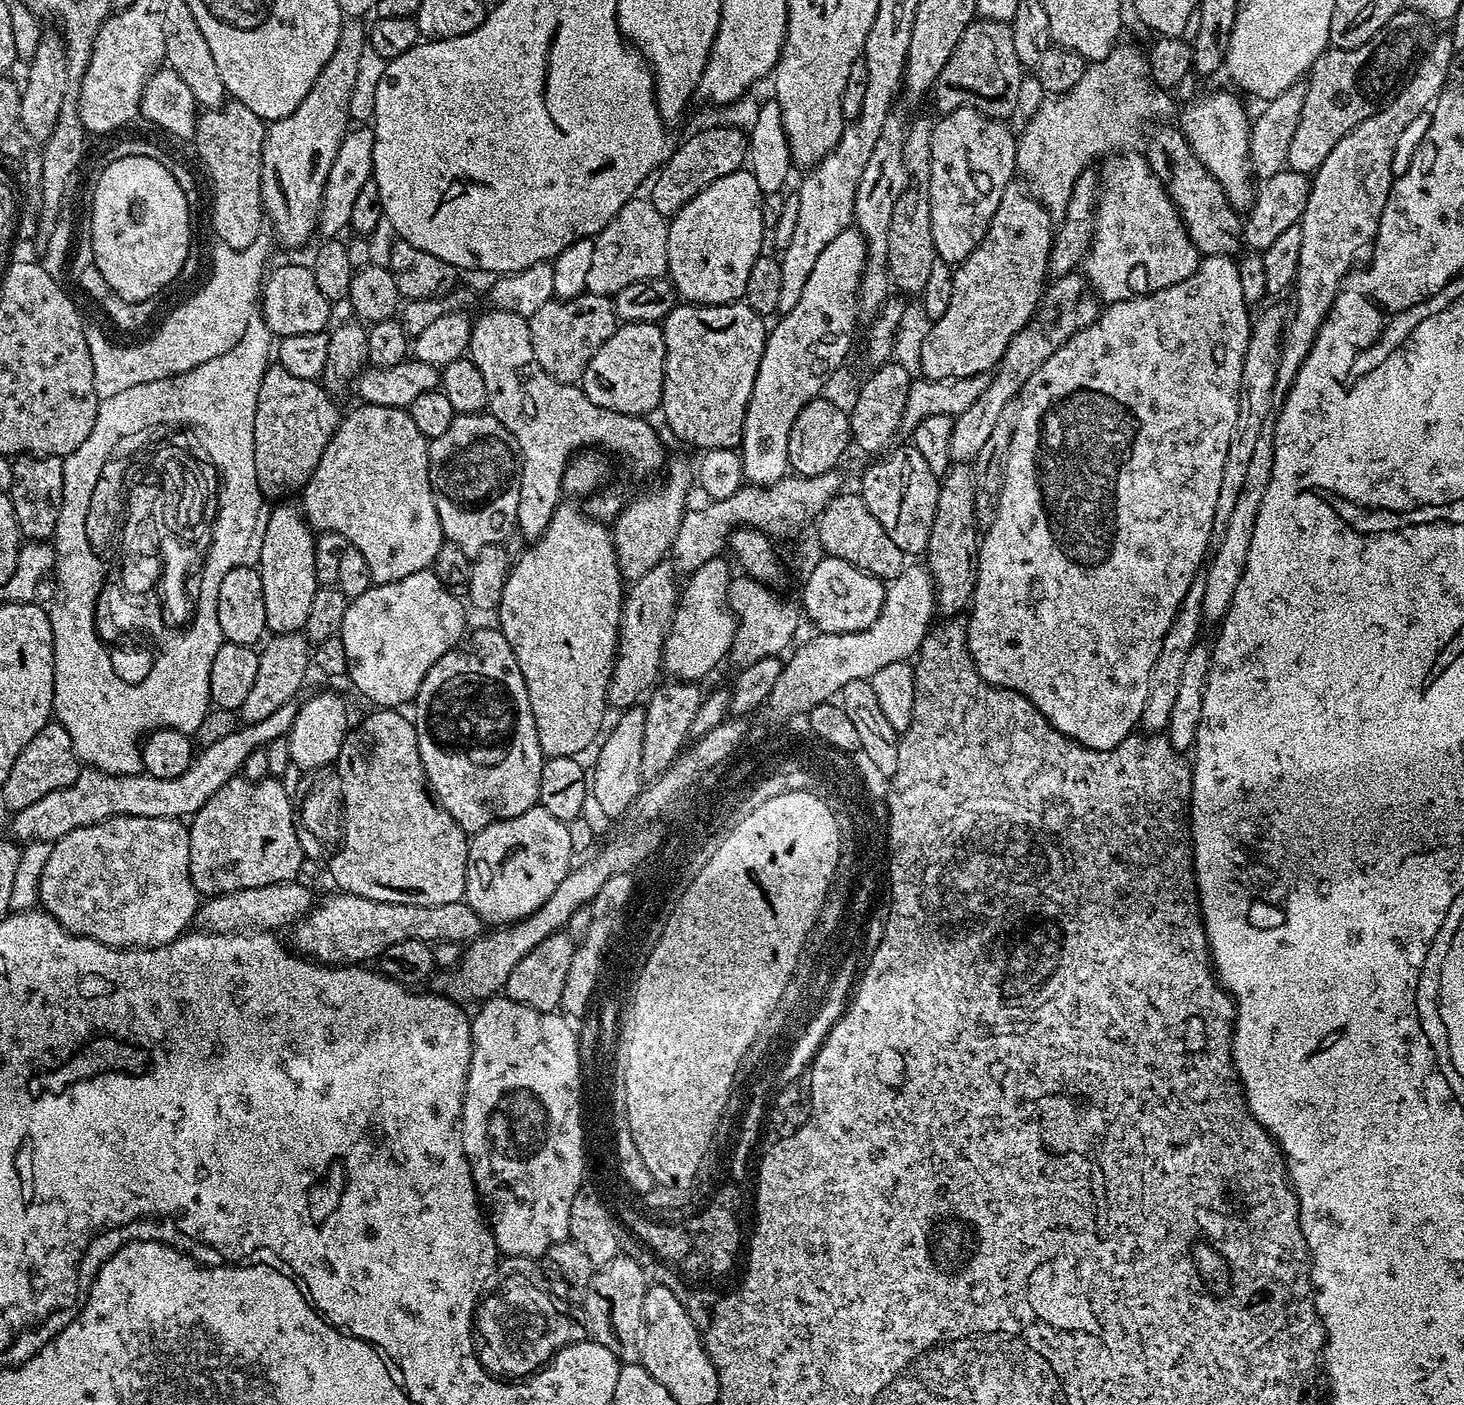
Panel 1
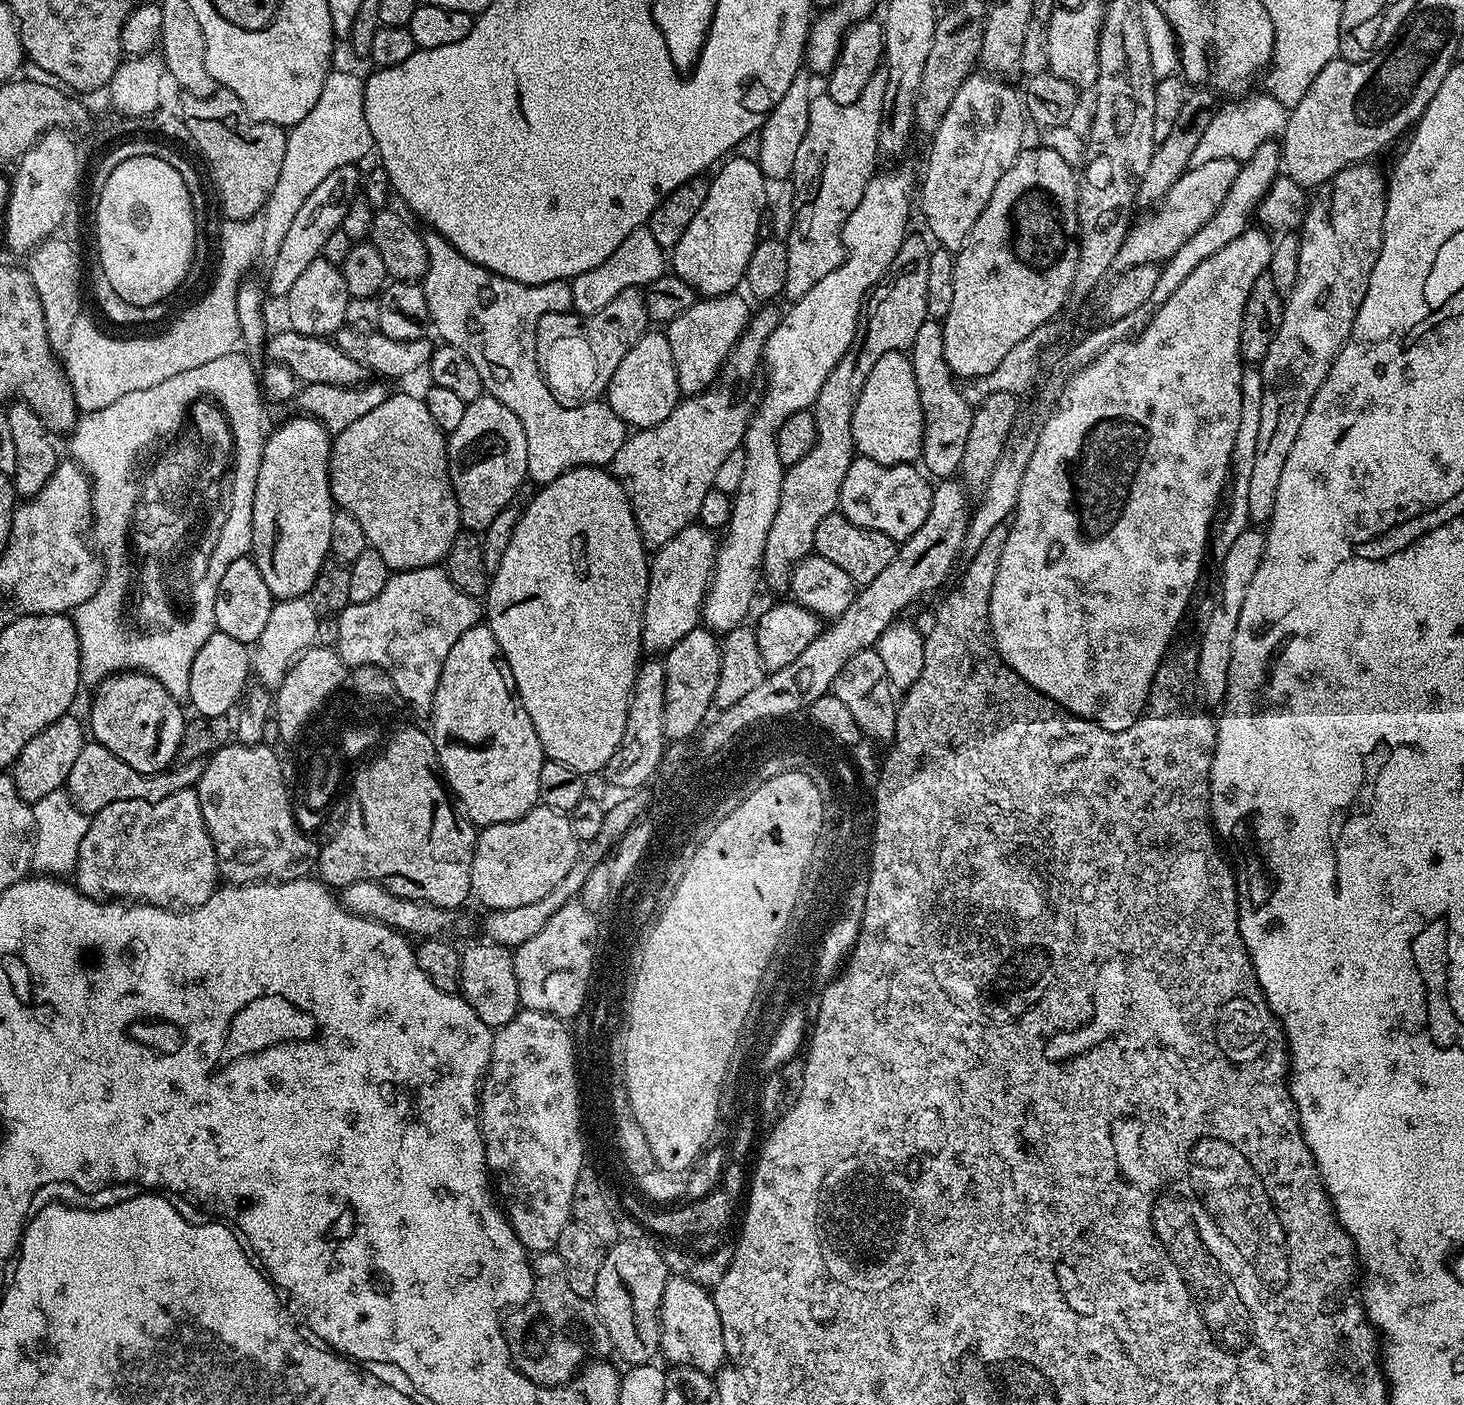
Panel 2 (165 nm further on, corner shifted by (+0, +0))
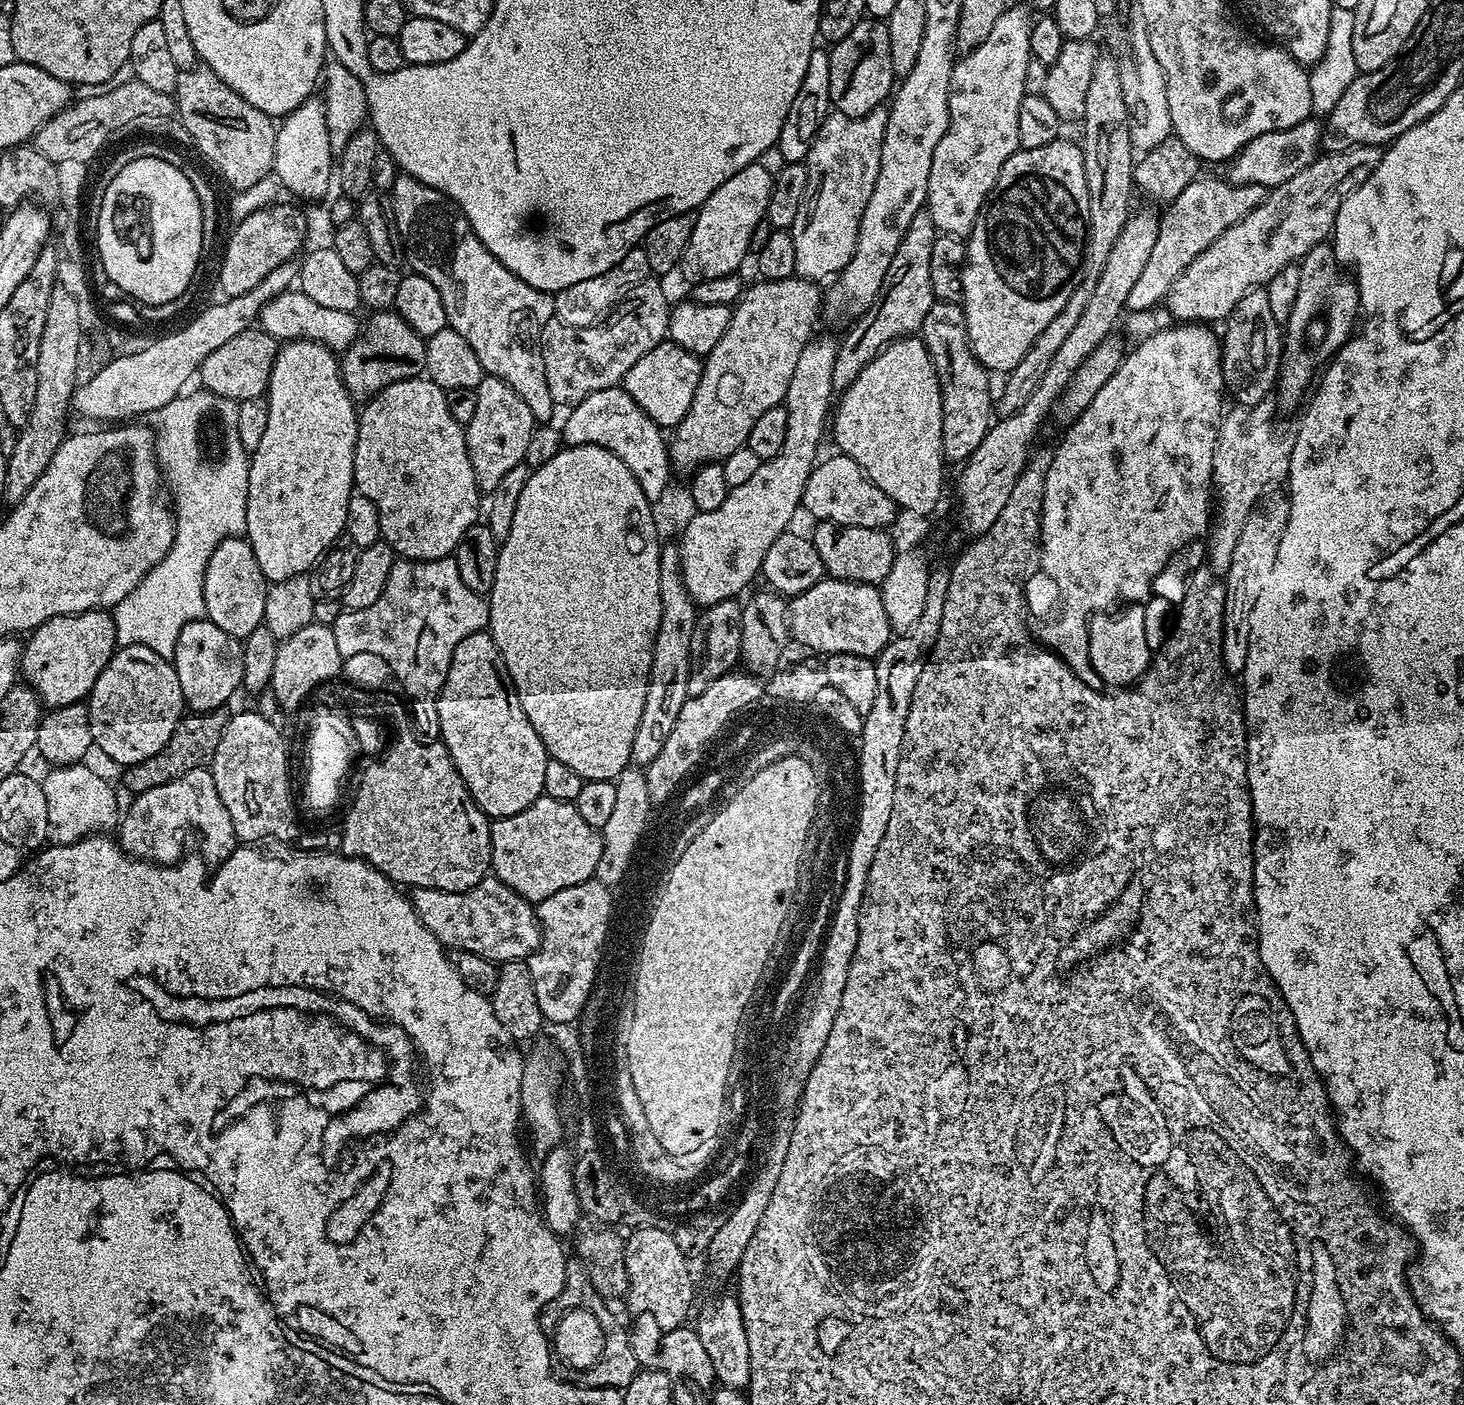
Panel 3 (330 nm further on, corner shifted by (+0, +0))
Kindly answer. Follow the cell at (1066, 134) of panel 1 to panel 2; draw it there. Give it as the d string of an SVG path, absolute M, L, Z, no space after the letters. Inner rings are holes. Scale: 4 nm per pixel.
M1267 92L1247 97L1248 102L1230 102L1222 110L1217 109L1199 139L1191 155L1189 167L1202 166L1219 158L1230 158L1245 162L1255 154L1263 143L1283 135L1288 121L1289 109ZM1252 96L1252 97L1251 97ZM1246 102L1246 103L1244 103ZM1244 103L1244 104L1240 104Z

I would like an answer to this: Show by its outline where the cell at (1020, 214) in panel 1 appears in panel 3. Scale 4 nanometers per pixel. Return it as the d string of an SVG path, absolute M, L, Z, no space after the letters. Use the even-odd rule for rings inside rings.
M1061 138L1050 142L1046 146L1037 148L1020 148L1013 156L1006 158L1002 170L998 174L998 182L994 182L992 193L988 195L988 202L980 212L980 217L976 219L976 225L973 226L970 235L967 237L968 258L964 261L964 277L962 286L964 287L964 299L962 307L966 314L966 334L972 347L972 353L982 362L982 366L987 368L989 373L1007 374L1022 362L1026 350L1034 346L1034 338L1046 330L1046 325L1052 321L1054 314L1070 302L1070 294L1074 294L1077 281L1072 280L1072 275L1076 272L1076 267L1083 265L1086 260L1086 249L1088 246L1088 227L1090 226L1090 190L1086 190L1086 166L1079 143L1072 144L1067 138Z

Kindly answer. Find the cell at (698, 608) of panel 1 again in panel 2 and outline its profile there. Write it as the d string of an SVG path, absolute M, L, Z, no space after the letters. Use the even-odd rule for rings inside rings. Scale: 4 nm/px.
M892 168L889 172L877 171L872 181L866 186L866 194L862 194L862 202L854 206L854 214L846 218L840 237L844 243L844 260L822 282L817 282L802 298L791 301L787 305L788 313L781 315L774 334L770 334L764 343L763 367L768 368L768 385L764 388L764 397L760 404L755 405L752 420L744 435L743 449L746 454L746 471L738 490L732 496L732 517L726 525L726 531L719 541L716 550L716 564L712 567L712 579L708 592L704 596L702 620L707 627L717 634L734 630L749 618L748 611L752 608L752 599L760 588L762 569L764 567L764 551L766 550L766 534L770 534L770 526L774 522L774 514L778 514L778 506L782 498L782 482L786 466L782 458L778 458L778 430L790 414L807 412L818 398L818 390L822 390L822 382L830 378L830 370L838 366L842 354L850 346L856 328L860 325L860 314L866 303L866 297L888 273L888 267L894 262L894 254L898 254L898 246L902 246L908 224L908 195L914 192L912 172L908 168Z

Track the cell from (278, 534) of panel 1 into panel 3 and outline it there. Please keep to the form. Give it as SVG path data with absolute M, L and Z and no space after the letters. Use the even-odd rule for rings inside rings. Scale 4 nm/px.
M299 338L289 340L277 351L274 358L272 373L268 379L268 391L266 393L268 402L268 413L266 414L266 431L262 434L262 442L250 453L248 469L248 497L246 498L246 539L248 545L254 550L254 558L258 558L258 566L262 566L262 574L265 580L285 580L311 573L315 569L320 557L341 539L344 523L346 522L346 506L354 494L354 446L358 438L358 404L353 400L351 394L340 377L340 361L337 353L313 340Z

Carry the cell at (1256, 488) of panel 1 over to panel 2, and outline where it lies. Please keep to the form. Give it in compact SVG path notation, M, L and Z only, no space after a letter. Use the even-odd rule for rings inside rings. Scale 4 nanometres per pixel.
M1372 162L1349 164L1347 168L1341 168L1332 177L1326 191L1328 196L1311 201L1308 214L1304 217L1299 233L1298 282L1294 282L1294 290L1284 300L1278 334L1274 334L1274 342L1270 342L1266 358L1258 365L1262 378L1262 419L1258 425L1258 446L1254 449L1254 466L1251 467L1247 491L1249 518L1256 526L1267 525L1268 519L1274 514L1274 498L1278 498L1282 466L1286 466L1290 446L1294 446L1294 438L1298 438L1298 429L1306 419L1310 402L1314 402L1314 394L1318 394L1322 382L1326 382L1326 374L1330 374L1334 358L1348 340L1358 306L1362 306L1362 298L1366 298L1370 274L1374 270L1374 262L1378 262L1384 237L1386 176Z

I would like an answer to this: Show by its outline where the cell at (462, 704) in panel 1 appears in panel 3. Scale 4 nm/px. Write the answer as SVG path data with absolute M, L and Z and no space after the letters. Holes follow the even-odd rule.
M475 632L454 646L454 658L436 700L436 709L440 723L439 739L446 746L458 774L462 774L462 782L466 782L474 802L489 818L518 814L544 795L546 762L550 757L542 746L542 738L538 738L538 730L530 726L530 718L526 718L526 710L522 710L518 702L518 694L491 632Z

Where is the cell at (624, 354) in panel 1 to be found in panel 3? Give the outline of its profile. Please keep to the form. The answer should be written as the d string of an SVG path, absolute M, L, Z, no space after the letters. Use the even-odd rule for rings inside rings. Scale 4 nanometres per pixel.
M665 342L654 346L650 354L642 354L642 358L630 366L622 386L661 429L672 430L682 422L682 418L686 418L686 410L690 410L690 402L694 402L694 390L698 390L703 369L701 357L682 346Z

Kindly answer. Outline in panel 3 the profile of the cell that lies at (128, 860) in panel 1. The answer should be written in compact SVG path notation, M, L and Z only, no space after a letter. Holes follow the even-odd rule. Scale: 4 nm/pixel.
M208 768L190 770L190 774L174 778L174 782L154 786L154 790L133 795L131 799L132 805L129 806L128 813L126 811L123 813L118 824L118 831L120 830L118 843L128 855L135 856L137 860L147 860L149 864L175 864L185 855L184 843L187 842L191 832L200 835L199 851L203 859L212 866L219 866L224 860L229 860L238 846L234 834L234 822L230 822L230 813L226 811L226 806L222 806L222 798L218 798L218 786L214 786L214 778Z

